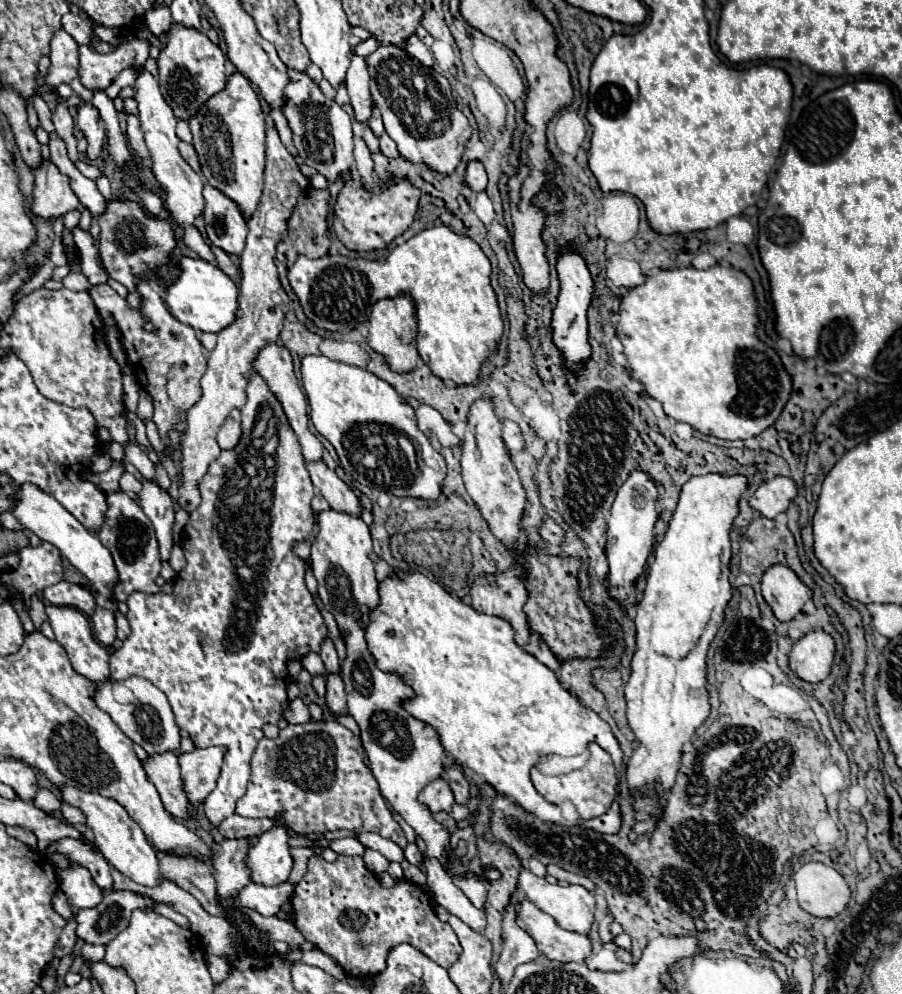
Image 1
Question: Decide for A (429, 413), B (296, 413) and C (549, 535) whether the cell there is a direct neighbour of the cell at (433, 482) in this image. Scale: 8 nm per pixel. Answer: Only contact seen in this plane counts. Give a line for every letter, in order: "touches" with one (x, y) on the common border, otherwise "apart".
A: touches (422, 431)
B: touches (307, 406)
C: apart

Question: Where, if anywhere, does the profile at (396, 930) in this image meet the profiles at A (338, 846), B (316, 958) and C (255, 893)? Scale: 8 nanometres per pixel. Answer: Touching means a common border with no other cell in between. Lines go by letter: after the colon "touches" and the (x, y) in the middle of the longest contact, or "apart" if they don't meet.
A: touches (350, 855)
B: touches (334, 960)
C: touches (292, 893)

